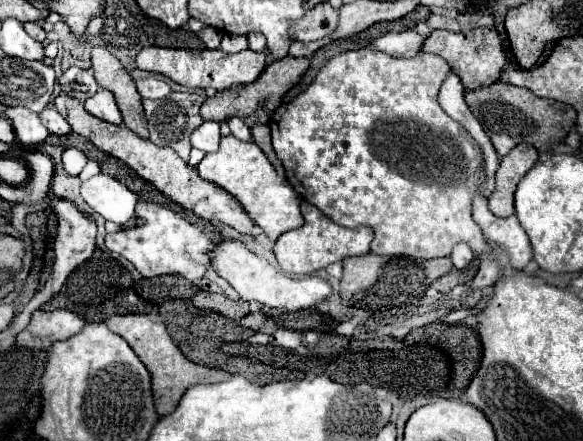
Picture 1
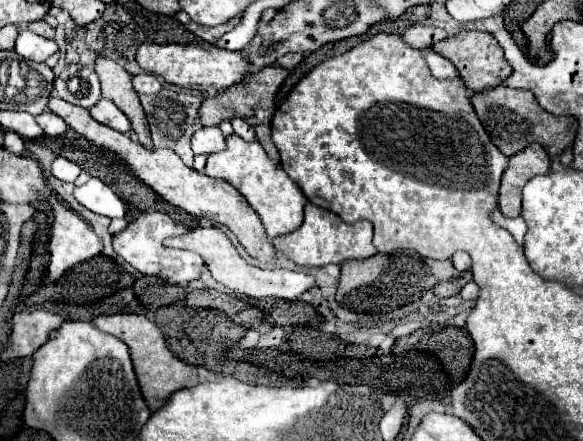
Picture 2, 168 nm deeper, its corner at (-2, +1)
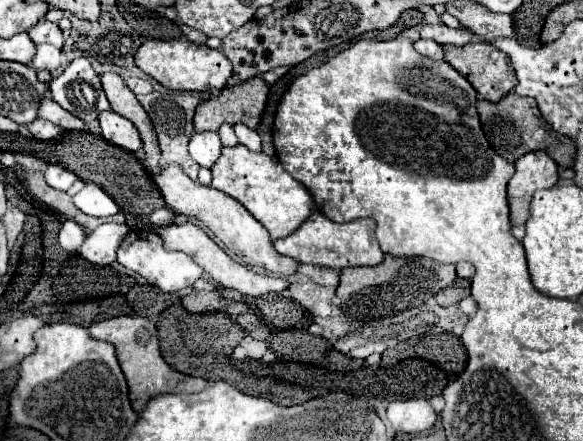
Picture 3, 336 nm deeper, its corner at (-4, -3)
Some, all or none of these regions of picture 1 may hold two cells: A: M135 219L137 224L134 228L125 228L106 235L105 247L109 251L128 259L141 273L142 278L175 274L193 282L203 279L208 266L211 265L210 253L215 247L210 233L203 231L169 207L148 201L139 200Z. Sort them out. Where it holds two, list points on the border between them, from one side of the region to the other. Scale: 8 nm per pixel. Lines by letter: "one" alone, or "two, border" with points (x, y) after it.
A: one

